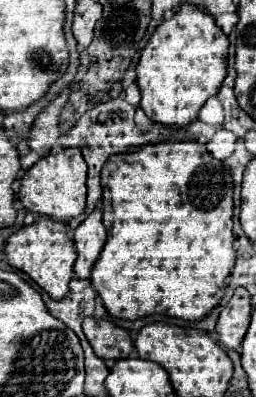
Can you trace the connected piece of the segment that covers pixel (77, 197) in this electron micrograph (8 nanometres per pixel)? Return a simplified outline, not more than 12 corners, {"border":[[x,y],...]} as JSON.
{"border":[[81,152],[43,156],[21,178],[19,200],[67,222],[85,212]]}

